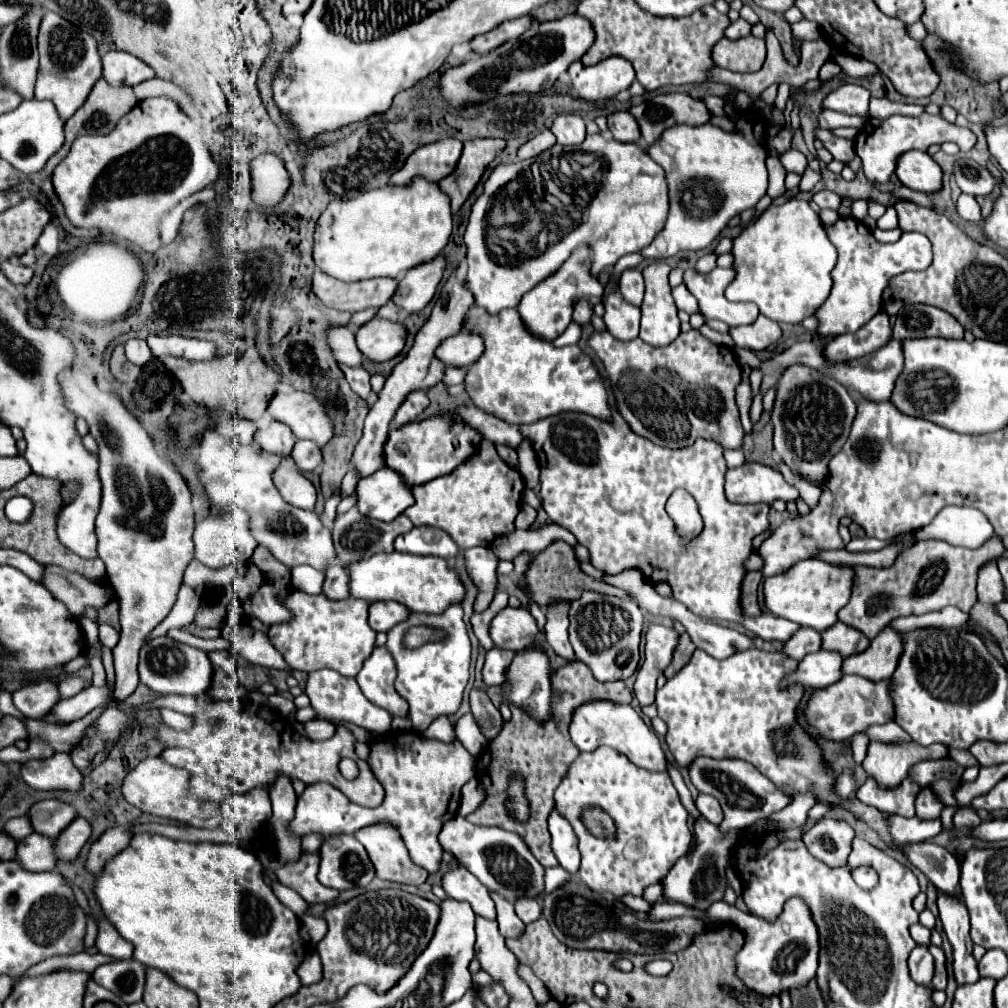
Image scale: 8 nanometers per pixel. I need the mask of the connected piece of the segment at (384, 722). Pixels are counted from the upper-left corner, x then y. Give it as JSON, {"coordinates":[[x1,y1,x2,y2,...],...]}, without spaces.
{"coordinates":[[320,669,320,671,312,671,306,683,306,691,304,691,310,699,312,709,316,711,318,719,328,719,328,721,346,721,346,723,354,723,366,731,378,731,378,733,386,733,390,731,390,721,392,715,386,709,376,707,374,703,370,703,364,693,360,691,356,679,350,677,340,677,340,673,332,671,332,669]]}

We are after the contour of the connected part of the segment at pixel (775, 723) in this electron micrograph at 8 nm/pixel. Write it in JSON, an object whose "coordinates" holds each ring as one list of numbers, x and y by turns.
{"coordinates":[[696,649,690,663,684,669,680,669,672,679,668,679,662,689,656,691,658,717,664,719,668,725,666,743,668,743,670,753,674,755,676,763,680,767,688,767,698,755,706,755,706,757,714,757,714,759,724,759,724,757,744,759,744,761,752,763,762,775,766,775,772,783,790,785,794,791,814,793,820,803,828,803,830,807,842,807,842,809,850,811,856,819,864,821,870,829,874,829,884,843,898,847,898,851,902,851,906,855,906,859,914,867,918,867,938,889,958,895,960,865,950,851,946,851,944,847,940,847,936,843,928,843,928,841,900,845,900,843,892,841,892,835,888,829,888,817,892,817,892,813,880,813,878,809,872,809,870,805,864,805,858,799,848,801,848,799,838,799,834,795,836,775,834,775,832,767,824,761,818,739,808,735,796,721,796,709,804,697,804,687,802,685,788,685,786,689,780,687,784,677,788,677,796,669,798,669,798,661,784,657,782,651,768,653,768,651,760,651,760,649,750,649,750,651,742,651,728,659,718,661,718,659,710,657,708,653,704,653,702,649]]}

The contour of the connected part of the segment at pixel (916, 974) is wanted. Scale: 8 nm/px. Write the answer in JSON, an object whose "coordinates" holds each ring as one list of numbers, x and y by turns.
{"coordinates":[[916,945,910,953,910,959,908,959,908,965,910,965,910,973,912,973,912,979,916,983,924,983,928,985,928,989,932,989,932,977,934,977,934,957,930,955,928,947,922,947,922,945]]}

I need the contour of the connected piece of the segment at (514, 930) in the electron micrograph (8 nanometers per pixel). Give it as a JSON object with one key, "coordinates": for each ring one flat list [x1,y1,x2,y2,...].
{"coordinates":[[490,891,490,897,496,905,496,921,500,925,502,937,510,937,510,939,520,937,524,933,526,925,514,913,514,905,510,901,504,901,504,897,496,897,496,893,492,893,492,891]]}

